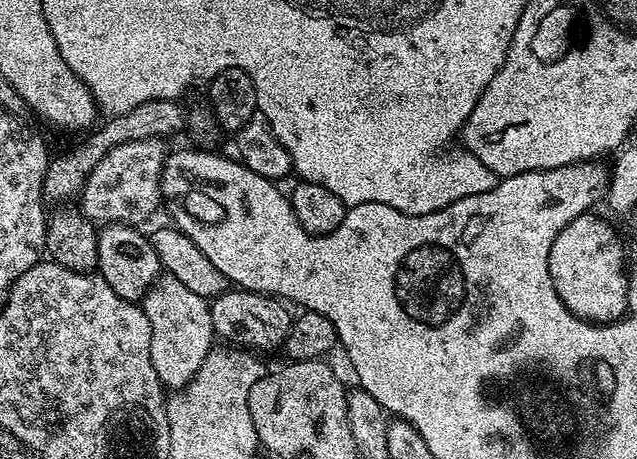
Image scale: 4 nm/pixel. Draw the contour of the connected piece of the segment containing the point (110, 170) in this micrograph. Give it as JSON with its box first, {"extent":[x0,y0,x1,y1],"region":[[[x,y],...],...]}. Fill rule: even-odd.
{"extent":[82,139,168,226],"region":[[[156,139],[113,145],[104,159],[96,163],[96,171],[88,175],[86,186],[82,188],[82,216],[95,223],[145,226],[145,221],[160,209],[162,164],[168,156],[168,149],[164,146]]]}

